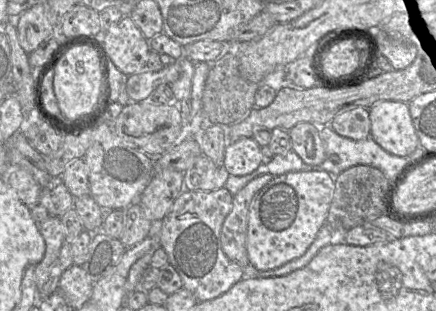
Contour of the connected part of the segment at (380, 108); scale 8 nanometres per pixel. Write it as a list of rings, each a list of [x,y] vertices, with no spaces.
[[[379,100],[369,107],[370,133],[385,151],[396,156],[407,156],[417,147],[408,103]]]

